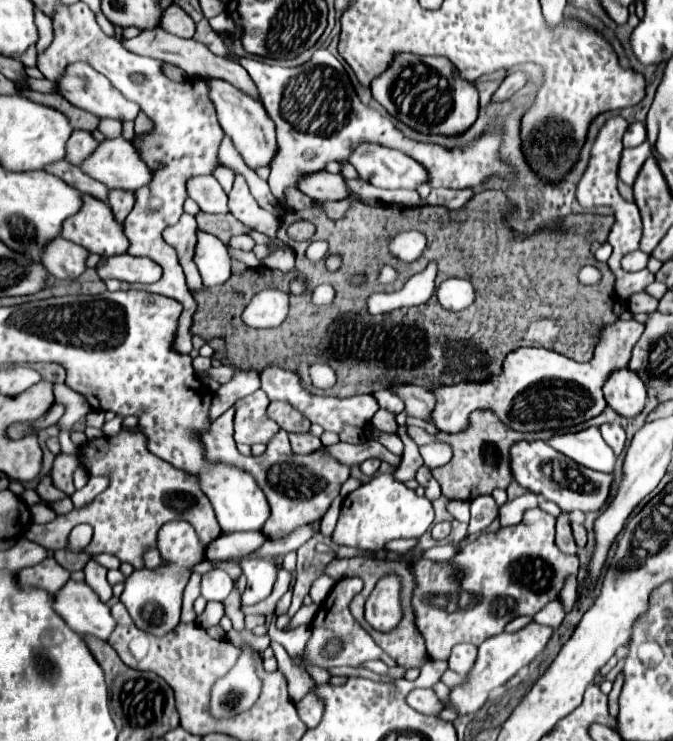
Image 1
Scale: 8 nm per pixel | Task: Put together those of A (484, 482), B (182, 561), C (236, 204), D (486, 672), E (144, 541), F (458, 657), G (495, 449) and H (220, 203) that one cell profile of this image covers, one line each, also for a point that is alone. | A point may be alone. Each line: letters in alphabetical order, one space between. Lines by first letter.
A G
B
C
D
E
F
H

